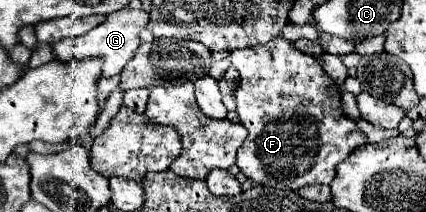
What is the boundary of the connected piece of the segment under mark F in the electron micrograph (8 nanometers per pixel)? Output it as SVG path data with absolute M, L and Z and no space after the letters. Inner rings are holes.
M274 38L268 44L234 50L230 54L230 62L240 72L240 82L236 88L236 114L240 116L242 126L248 130L248 138L238 148L236 164L240 166L240 172L246 174L246 178L252 182L292 192L298 192L310 184L330 184L336 176L336 166L348 158L352 150L368 144L366 134L344 116L340 106L340 92L334 88L334 80L324 74L320 62L314 56L296 50L288 40Z

